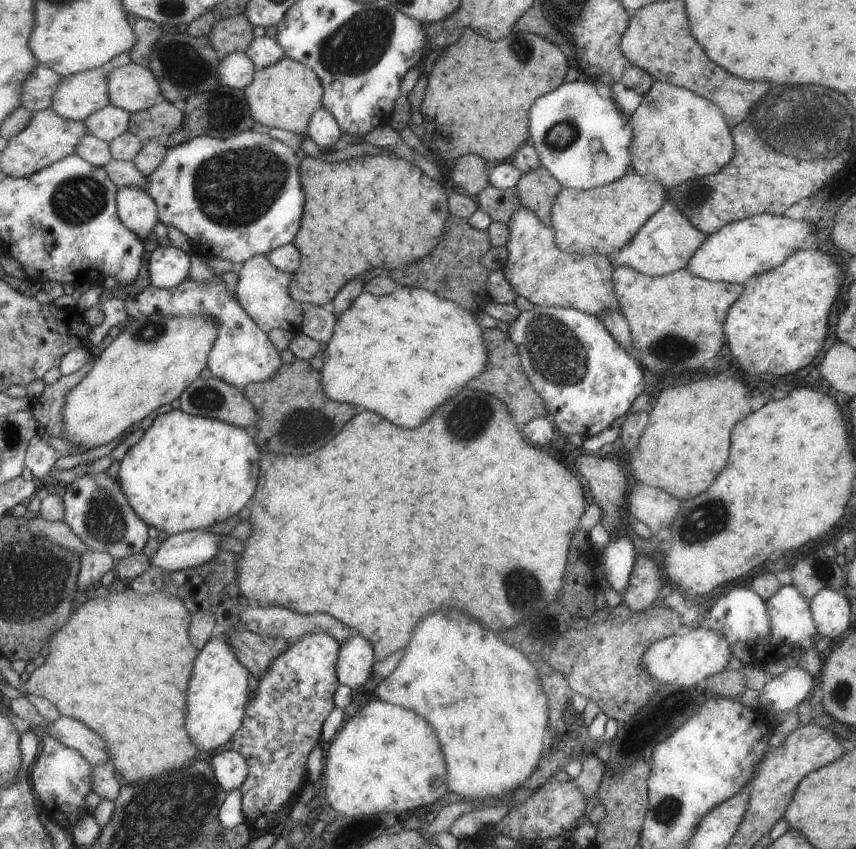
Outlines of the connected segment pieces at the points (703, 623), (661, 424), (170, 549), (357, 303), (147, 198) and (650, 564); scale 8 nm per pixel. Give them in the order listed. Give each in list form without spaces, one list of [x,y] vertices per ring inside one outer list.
[[[734,586],[728,594],[718,598],[708,611],[704,611],[704,615],[695,625],[721,632],[731,643],[740,641],[756,644],[757,641],[768,639],[772,632],[768,610],[767,601],[759,593],[747,587]]]
[[[708,373],[702,380],[681,386],[670,383],[670,388],[662,390],[658,400],[653,402],[653,410],[649,413],[649,421],[640,437],[638,446],[630,451],[633,476],[638,483],[658,487],[671,493],[681,501],[694,498],[710,488],[716,476],[724,470],[730,448],[730,432],[752,412],[750,408],[750,392],[748,388],[734,377],[719,376]]]
[[[194,529],[170,535],[150,558],[151,566],[165,571],[202,566],[216,556],[220,540],[222,536],[216,536],[208,529]]]
[[[398,286],[388,296],[360,294],[336,317],[335,329],[327,344],[327,358],[321,371],[325,393],[341,403],[361,404],[368,411],[388,416],[402,428],[422,426],[430,414],[456,396],[475,376],[488,367],[488,344],[474,314],[456,301],[439,297],[420,287]]]
[[[124,187],[119,192],[122,220],[145,241],[160,220],[159,209],[152,196],[139,187]]]
[[[639,555],[632,569],[628,588],[622,595],[622,603],[628,605],[631,611],[647,609],[658,596],[664,586],[658,564],[650,555]]]

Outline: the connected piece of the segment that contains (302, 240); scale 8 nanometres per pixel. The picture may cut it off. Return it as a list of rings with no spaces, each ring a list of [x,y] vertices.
[[[304,154],[302,158],[304,188],[308,188],[308,216],[304,216],[304,232],[294,240],[294,244],[300,244],[300,252],[304,252],[304,268],[301,264],[290,284],[294,300],[306,306],[321,307],[331,302],[350,278],[366,272],[370,264],[380,264],[380,260],[392,262],[392,270],[408,266],[426,256],[442,240],[448,220],[446,188],[440,181],[426,176],[413,162],[374,155],[354,157],[354,160],[336,164],[326,164]]]

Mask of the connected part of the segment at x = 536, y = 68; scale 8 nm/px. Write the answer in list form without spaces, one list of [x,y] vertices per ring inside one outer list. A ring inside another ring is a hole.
[[[466,29],[456,48],[446,47],[442,58],[430,72],[430,84],[420,107],[425,128],[424,144],[436,158],[458,159],[462,155],[478,155],[496,163],[511,160],[520,146],[530,141],[528,110],[536,98],[558,88],[568,72],[568,59],[556,44],[546,42],[536,33],[513,30],[504,40],[490,42],[474,29]]]

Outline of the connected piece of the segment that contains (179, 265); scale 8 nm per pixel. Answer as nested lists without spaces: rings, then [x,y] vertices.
[[[159,246],[149,253],[149,275],[151,285],[159,289],[178,287],[190,272],[190,254],[181,249]]]

